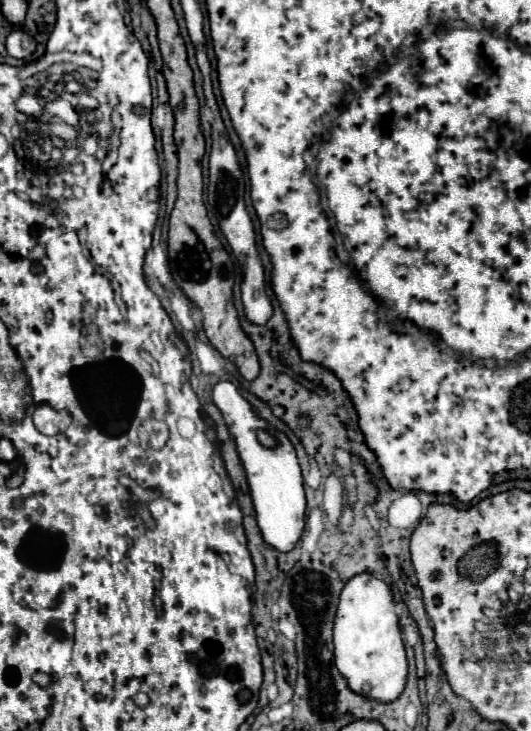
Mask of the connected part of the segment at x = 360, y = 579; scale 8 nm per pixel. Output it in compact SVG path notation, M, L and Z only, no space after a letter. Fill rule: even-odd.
M363 572L345 584L333 626L333 644L335 666L355 694L383 704L401 696L407 684L407 658L393 594L381 578Z

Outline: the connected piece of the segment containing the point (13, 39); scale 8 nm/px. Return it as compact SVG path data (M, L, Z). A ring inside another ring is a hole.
M23 30L11 32L7 36L5 46L7 46L9 56L13 56L13 58L27 58L27 56L31 56L35 52L35 40Z

